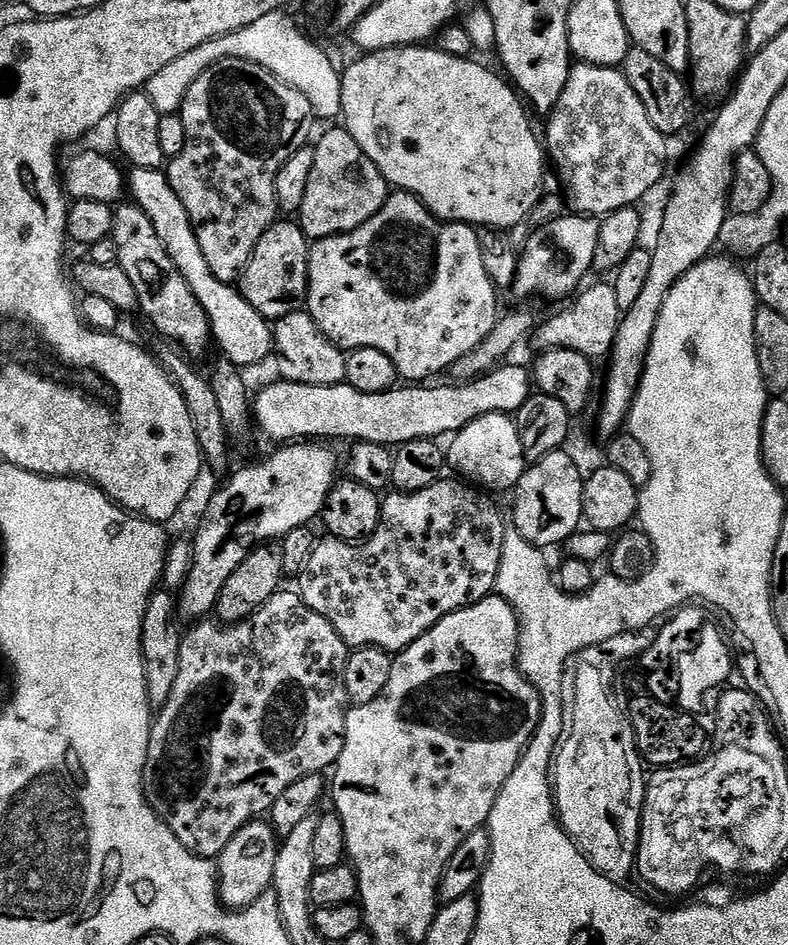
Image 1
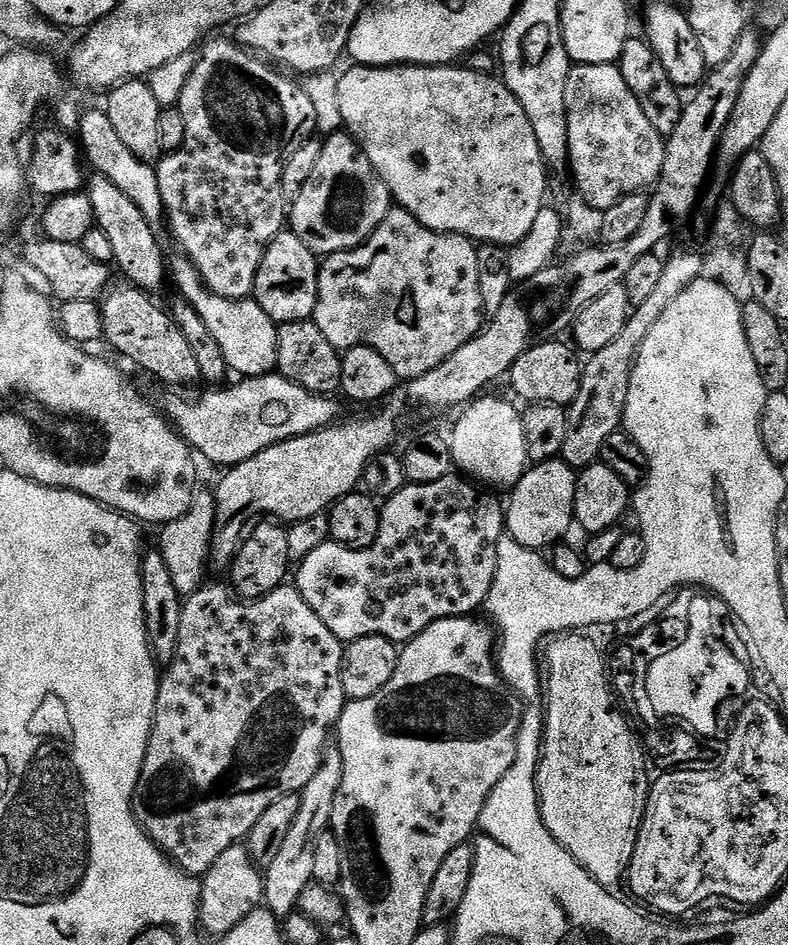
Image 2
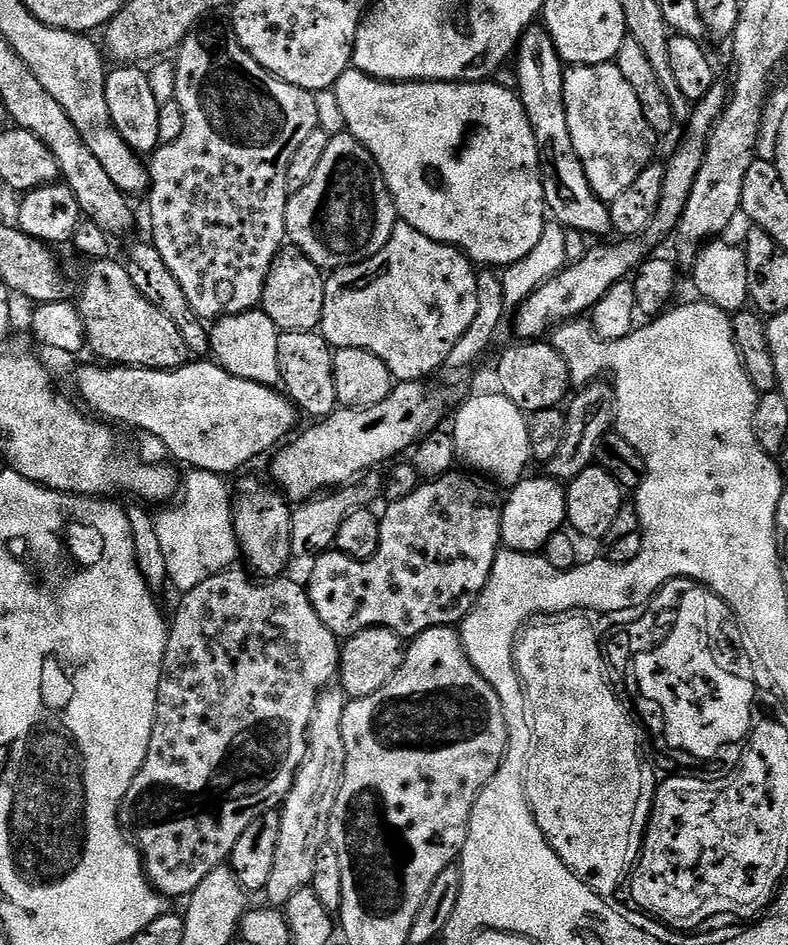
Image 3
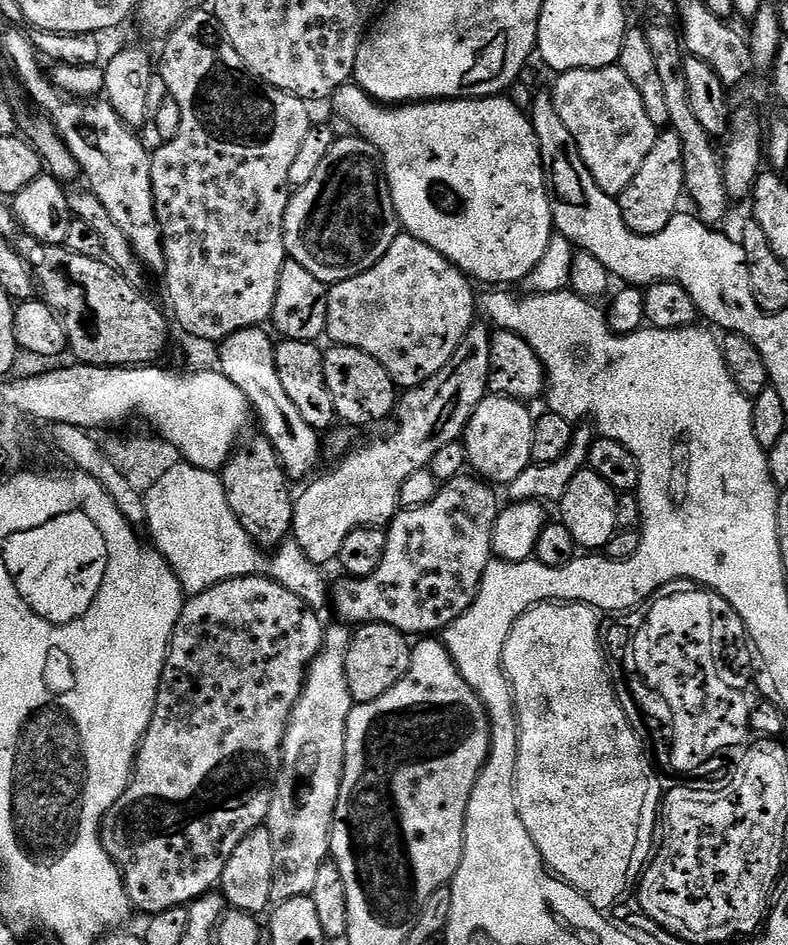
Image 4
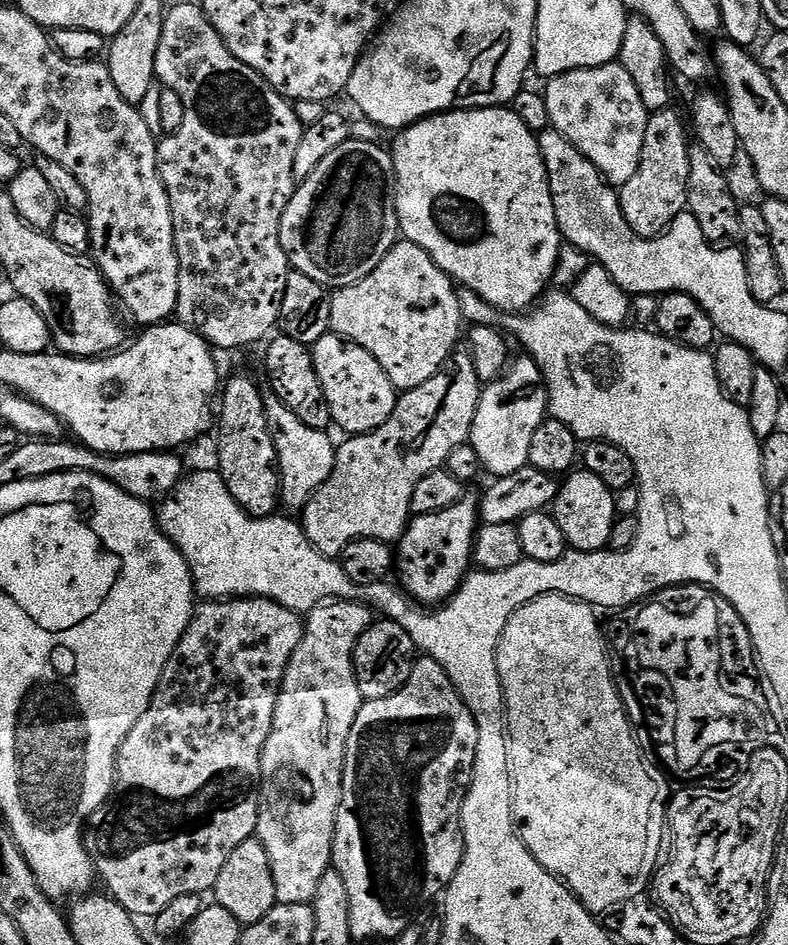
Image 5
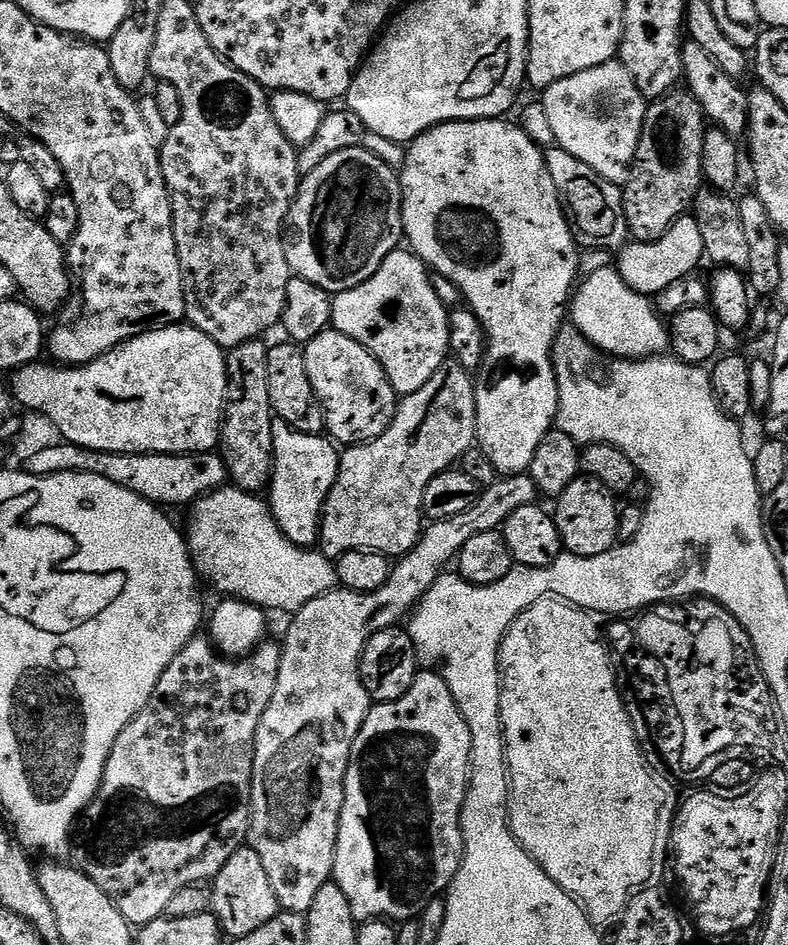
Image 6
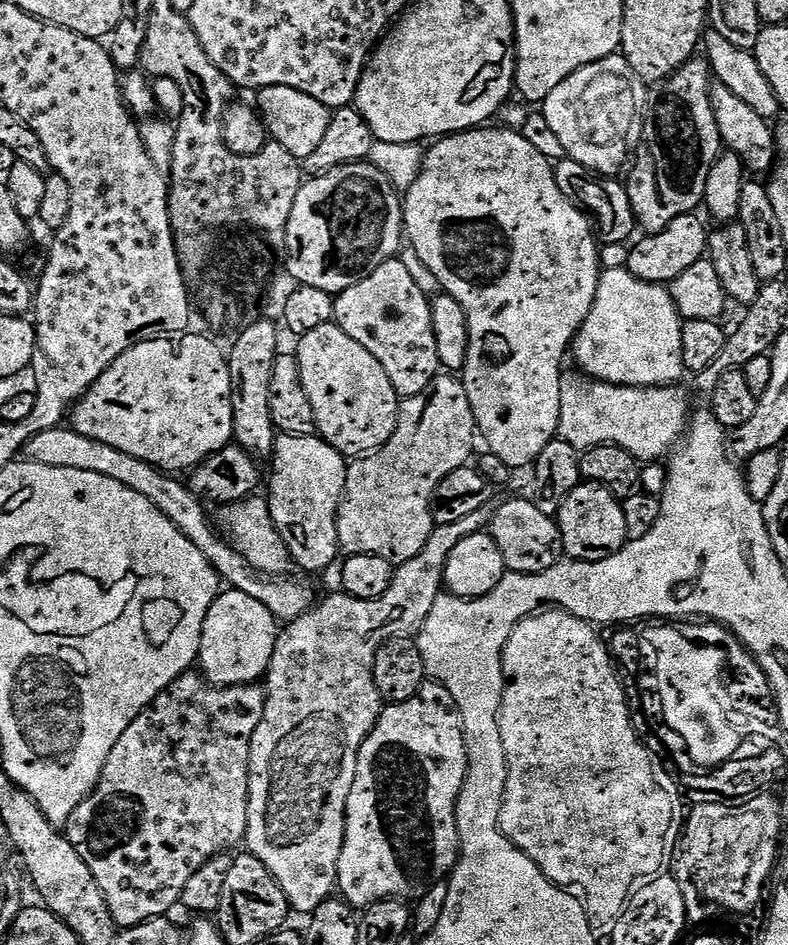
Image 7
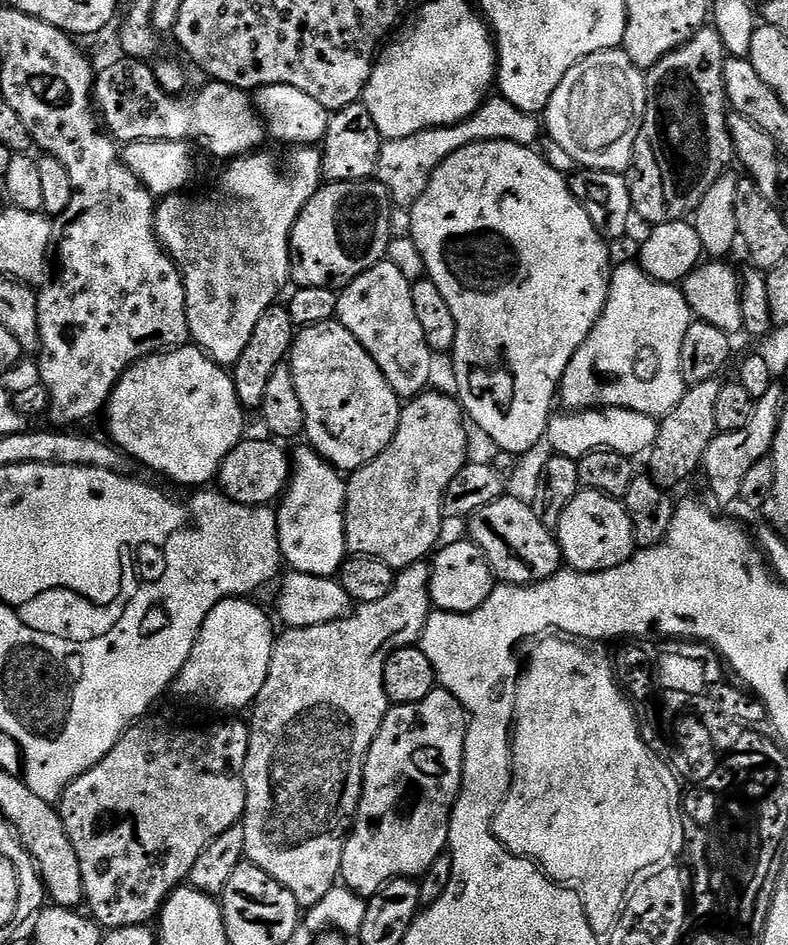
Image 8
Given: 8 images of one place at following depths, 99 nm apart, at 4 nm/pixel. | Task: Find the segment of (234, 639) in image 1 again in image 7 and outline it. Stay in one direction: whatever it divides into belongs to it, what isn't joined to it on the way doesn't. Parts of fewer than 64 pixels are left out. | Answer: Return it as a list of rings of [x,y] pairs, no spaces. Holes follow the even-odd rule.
[[[189,670],[182,673],[149,708],[144,708],[130,726],[114,742],[114,750],[110,750],[110,758],[106,758],[106,766],[102,770],[96,788],[70,814],[66,825],[66,835],[74,850],[78,850],[78,858],[90,866],[90,874],[94,874],[94,882],[98,882],[98,890],[102,890],[102,898],[106,898],[106,906],[114,918],[117,929],[133,928],[147,920],[159,916],[167,917],[173,907],[179,905],[182,886],[210,858],[223,856],[236,843],[243,841],[248,835],[248,776],[250,775],[250,750],[254,730],[258,730],[258,722],[264,717],[264,698],[266,692],[259,683],[239,684],[229,688],[218,688],[208,683],[203,675]]]

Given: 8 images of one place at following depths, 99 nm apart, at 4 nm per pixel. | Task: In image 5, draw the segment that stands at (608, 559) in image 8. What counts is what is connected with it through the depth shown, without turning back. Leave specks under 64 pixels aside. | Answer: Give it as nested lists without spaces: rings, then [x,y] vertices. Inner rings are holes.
[[[576,470],[565,475],[550,511],[571,551],[600,554],[608,548],[610,530],[614,530],[614,522],[618,518],[616,498],[606,482],[594,478],[594,474]]]

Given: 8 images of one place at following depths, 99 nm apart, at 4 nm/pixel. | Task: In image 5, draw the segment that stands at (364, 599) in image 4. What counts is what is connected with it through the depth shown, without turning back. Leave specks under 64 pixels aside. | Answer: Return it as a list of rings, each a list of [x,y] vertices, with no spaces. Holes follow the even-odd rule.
[[[472,494],[465,495],[464,499],[450,506],[450,510],[440,510],[438,514],[412,516],[394,548],[394,572],[397,577],[400,575],[399,587],[421,606],[447,604],[470,575],[470,569],[474,564],[474,541],[481,524],[480,505],[477,497],[472,497]]]

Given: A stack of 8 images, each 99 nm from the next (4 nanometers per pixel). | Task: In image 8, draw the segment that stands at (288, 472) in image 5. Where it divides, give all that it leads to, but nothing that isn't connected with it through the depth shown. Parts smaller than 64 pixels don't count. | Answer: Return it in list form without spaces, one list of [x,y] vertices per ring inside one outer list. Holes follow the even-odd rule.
[[[303,447],[296,453],[294,451],[291,453],[288,487],[284,490],[276,512],[280,554],[283,563],[293,572],[335,577],[349,555],[346,530],[344,529],[344,507],[346,506],[348,485],[340,469],[320,457],[315,448]]]

